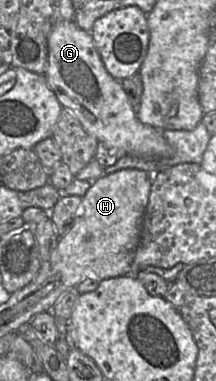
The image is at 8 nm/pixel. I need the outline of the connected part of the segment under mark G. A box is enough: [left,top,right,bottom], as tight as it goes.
[44,21,172,159]

